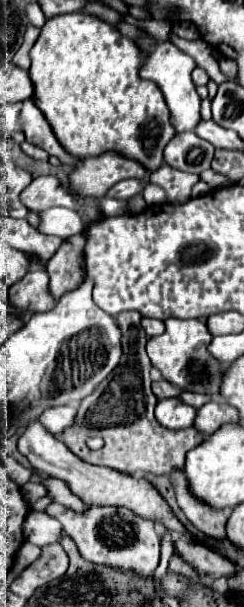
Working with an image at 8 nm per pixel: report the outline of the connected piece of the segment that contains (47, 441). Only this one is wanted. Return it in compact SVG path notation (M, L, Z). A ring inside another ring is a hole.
M30 421L24 427L24 433L18 437L18 451L28 457L30 465L34 469L38 469L38 471L42 471L42 473L46 473L50 477L60 477L62 481L66 481L70 485L70 489L78 497L82 497L82 501L86 501L88 505L126 507L132 513L136 513L138 517L142 517L142 519L150 519L154 523L164 525L170 531L178 531L178 533L186 535L188 539L194 539L190 535L190 531L184 529L184 525L172 513L170 505L164 501L160 491L150 481L146 481L144 477L134 477L134 475L120 473L120 471L110 469L110 467L98 467L98 465L90 465L90 463L82 461L60 439L56 439L52 433L48 433L38 421Z

